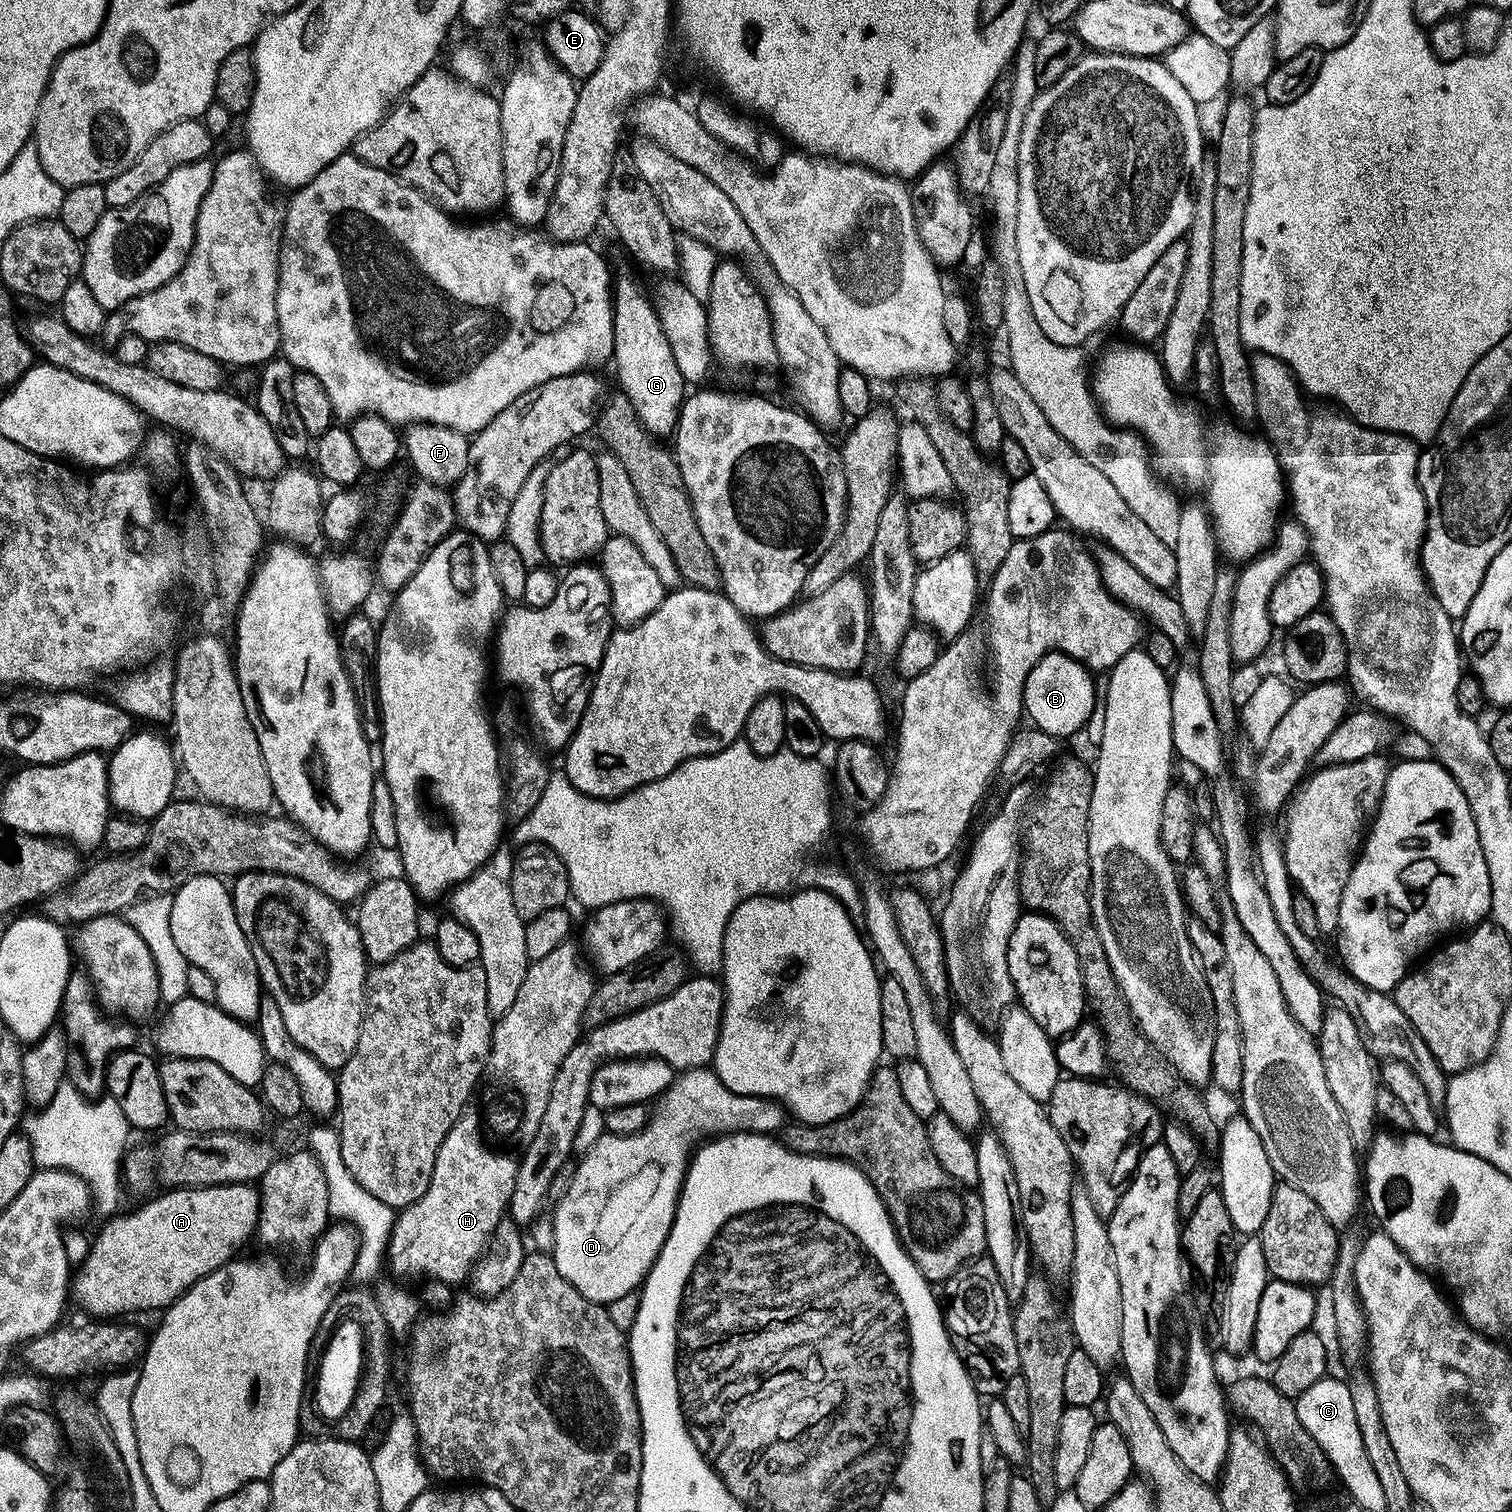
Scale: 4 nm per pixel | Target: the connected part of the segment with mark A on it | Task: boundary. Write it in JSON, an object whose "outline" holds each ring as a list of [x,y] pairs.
{"outline":[[[251,1183],[215,1184],[209,1188],[174,1188],[145,1202],[141,1208],[116,1216],[89,1243],[80,1269],[70,1280],[70,1296],[92,1318],[120,1318],[123,1312],[143,1308],[167,1309],[206,1274],[218,1270],[237,1255],[236,1252],[256,1231],[260,1217],[260,1193]]]}

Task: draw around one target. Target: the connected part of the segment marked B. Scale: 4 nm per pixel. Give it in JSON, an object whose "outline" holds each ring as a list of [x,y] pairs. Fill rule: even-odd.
{"outline":[[[1048,652],[1024,680],[1025,713],[1035,727],[1057,738],[1070,736],[1090,718],[1096,706],[1096,686],[1087,665],[1065,652]]]}

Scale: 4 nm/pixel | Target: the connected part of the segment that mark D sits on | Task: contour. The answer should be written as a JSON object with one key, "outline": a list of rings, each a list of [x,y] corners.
{"outline":[[[708,1066],[681,1071],[673,1079],[672,1085],[665,1090],[663,1096],[655,1101],[654,1107],[656,1109],[652,1108],[650,1115],[647,1117],[646,1122],[648,1122],[648,1125],[641,1132],[628,1132],[623,1136],[620,1130],[605,1131],[604,1135],[594,1142],[594,1146],[579,1157],[580,1165],[573,1170],[572,1181],[569,1182],[568,1189],[564,1192],[564,1197],[556,1204],[556,1217],[552,1220],[552,1248],[550,1247],[552,1261],[558,1266],[558,1274],[562,1274],[562,1278],[566,1278],[583,1296],[590,1298],[595,1304],[605,1306],[613,1304],[618,1298],[622,1298],[631,1292],[636,1292],[643,1285],[645,1276],[654,1266],[654,1262],[658,1258],[658,1254],[672,1229],[672,1220],[676,1216],[676,1204],[680,1201],[680,1189],[684,1186],[684,1173],[688,1171],[690,1157],[693,1155],[698,1142],[703,1141],[705,1138],[715,1137],[717,1134],[731,1134],[733,1132],[776,1134],[786,1124],[786,1119],[784,1120],[786,1108],[780,1101],[773,1100],[771,1096],[747,1096],[746,1094],[732,1092],[721,1080],[719,1073]]]}

